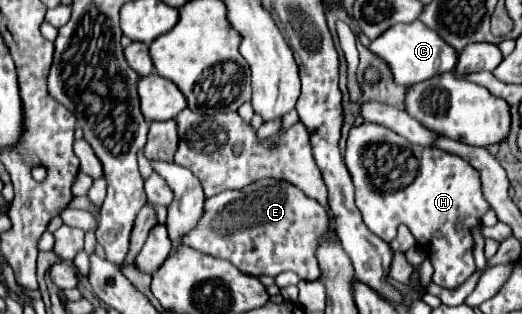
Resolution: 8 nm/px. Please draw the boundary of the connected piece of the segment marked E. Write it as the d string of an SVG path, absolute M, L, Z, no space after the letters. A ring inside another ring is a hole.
M261 179L241 191L223 191L205 199L199 223L181 237L183 245L231 261L245 275L297 273L303 281L321 277L315 249L329 227L327 211L287 181Z

